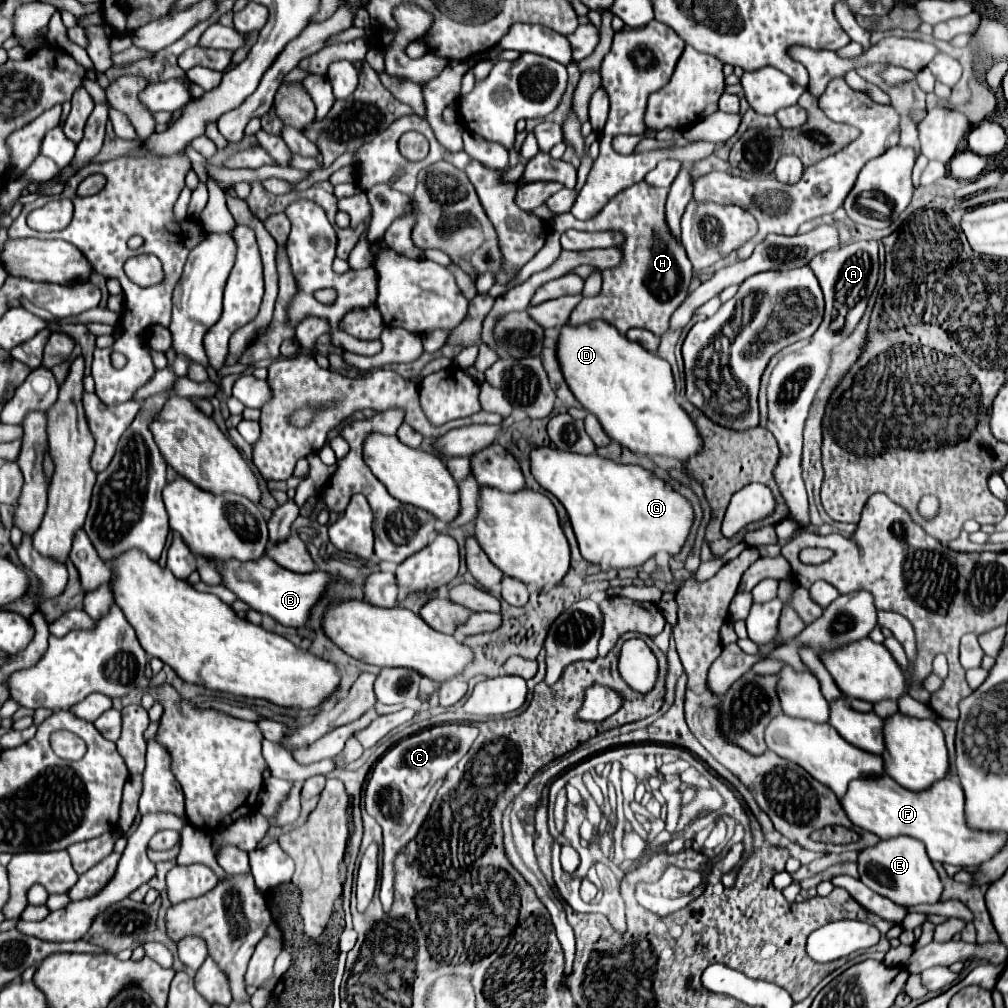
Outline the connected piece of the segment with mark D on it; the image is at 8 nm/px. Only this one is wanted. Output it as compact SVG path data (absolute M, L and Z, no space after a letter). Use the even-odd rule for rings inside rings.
M592 321L580 327L564 325L558 341L558 361L562 363L562 373L574 397L578 397L584 409L598 417L604 431L622 447L628 447L636 455L664 455L678 461L688 461L702 451L702 435L698 433L698 427L676 401L676 385L670 363L648 353L642 345L628 341L606 321Z

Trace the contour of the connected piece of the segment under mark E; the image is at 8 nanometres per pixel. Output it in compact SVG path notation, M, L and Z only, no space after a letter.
M894 837L888 841L880 841L876 847L860 851L858 871L862 883L866 883L872 891L888 897L898 905L920 905L942 901L944 883L940 881L940 875L934 869L924 845L916 839Z

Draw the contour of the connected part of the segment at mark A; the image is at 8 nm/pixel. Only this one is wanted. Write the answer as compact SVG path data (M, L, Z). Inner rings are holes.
M856 241L850 245L844 245L836 251L822 253L814 257L810 263L810 269L820 281L820 287L824 291L826 299L826 313L824 321L818 327L818 331L812 335L810 345L782 357L778 365L774 367L770 381L768 381L768 423L766 429L776 437L778 447L782 451L778 467L774 471L776 483L790 507L790 513L796 517L796 521L802 527L810 525L810 511L808 511L808 495L802 481L802 467L800 467L800 455L802 455L802 429L804 421L808 417L810 405L816 399L816 391L820 389L826 371L832 363L832 351L836 345L840 345L860 323L866 307L868 307L868 295L874 291L878 281L878 241Z

